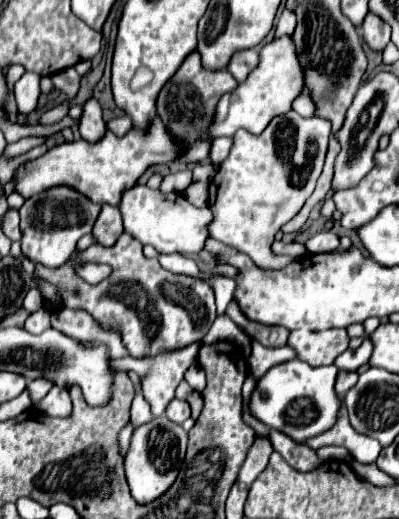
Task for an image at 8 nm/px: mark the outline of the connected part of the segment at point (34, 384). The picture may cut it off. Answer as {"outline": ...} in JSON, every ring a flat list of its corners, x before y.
{"outline":[[31,380,29,384,27,384,27,390,29,390,29,398,31,398,31,404,33,404,33,408,37,408,39,406,39,402,43,400,43,396,51,390,51,382,49,380]]}

